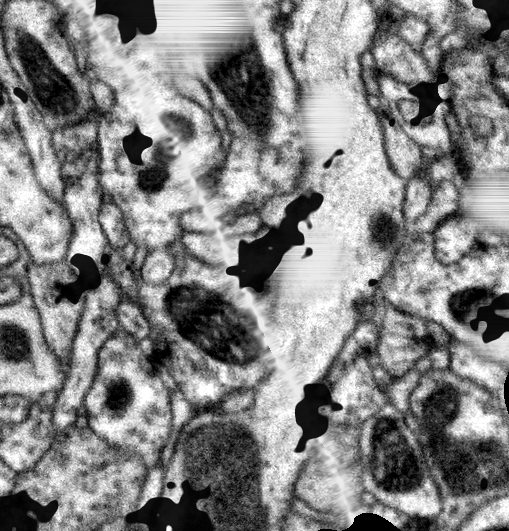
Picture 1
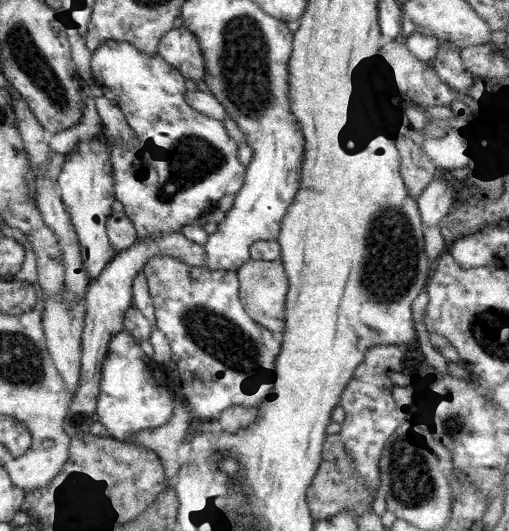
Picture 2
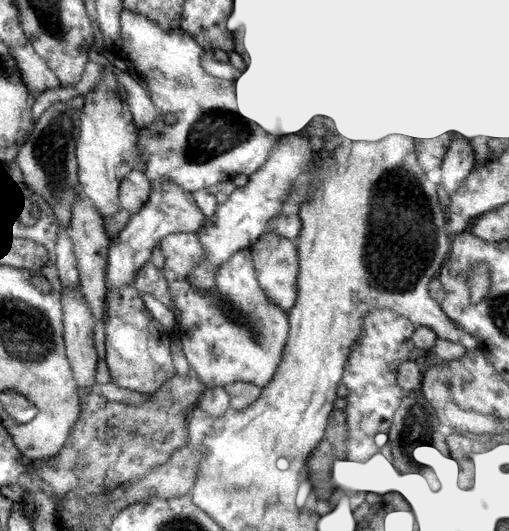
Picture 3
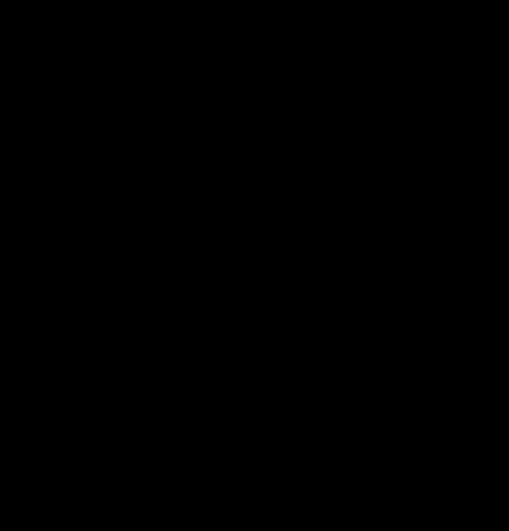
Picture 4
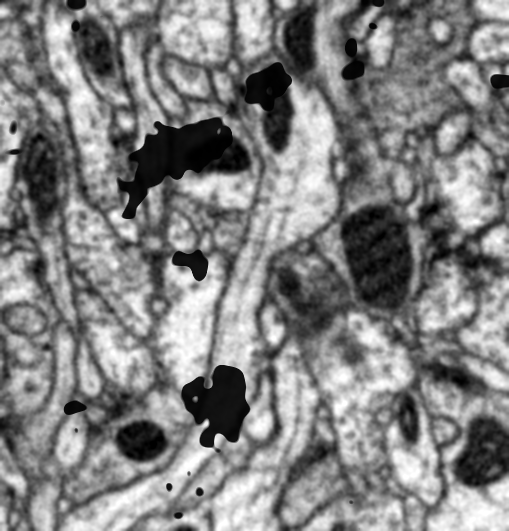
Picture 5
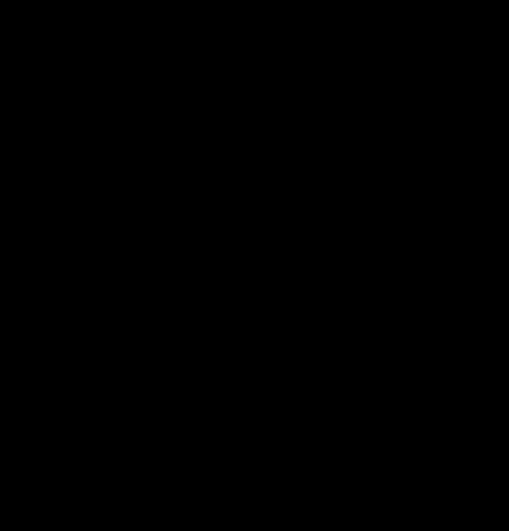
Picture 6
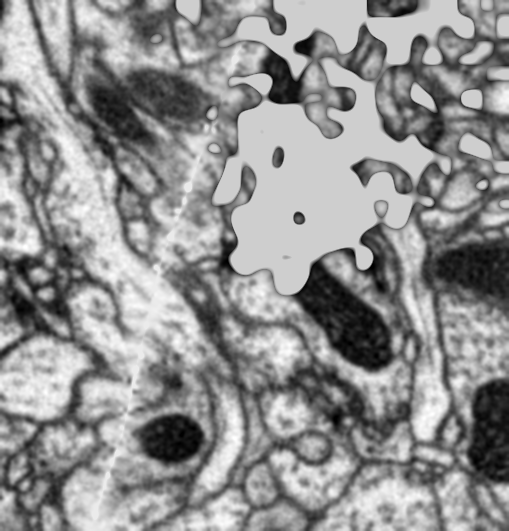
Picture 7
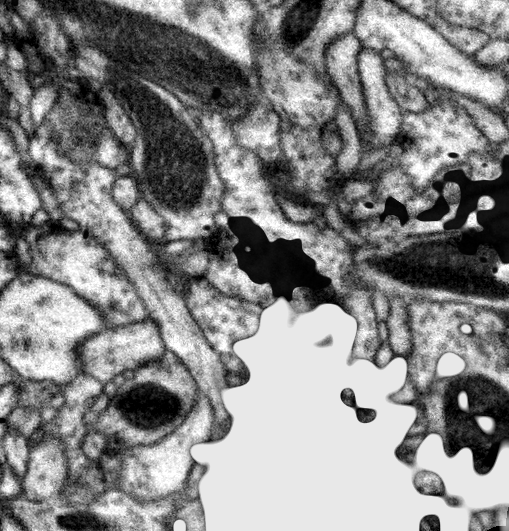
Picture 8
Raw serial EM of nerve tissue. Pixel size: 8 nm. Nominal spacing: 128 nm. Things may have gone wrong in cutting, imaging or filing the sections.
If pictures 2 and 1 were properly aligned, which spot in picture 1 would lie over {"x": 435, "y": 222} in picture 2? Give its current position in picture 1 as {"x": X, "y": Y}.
{"x": 423, "y": 201}

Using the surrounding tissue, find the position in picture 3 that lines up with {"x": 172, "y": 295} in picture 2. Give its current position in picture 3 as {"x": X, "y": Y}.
{"x": 184, "y": 264}

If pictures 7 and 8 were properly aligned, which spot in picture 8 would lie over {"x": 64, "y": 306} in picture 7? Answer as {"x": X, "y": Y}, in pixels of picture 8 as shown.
{"x": 48, "y": 258}

